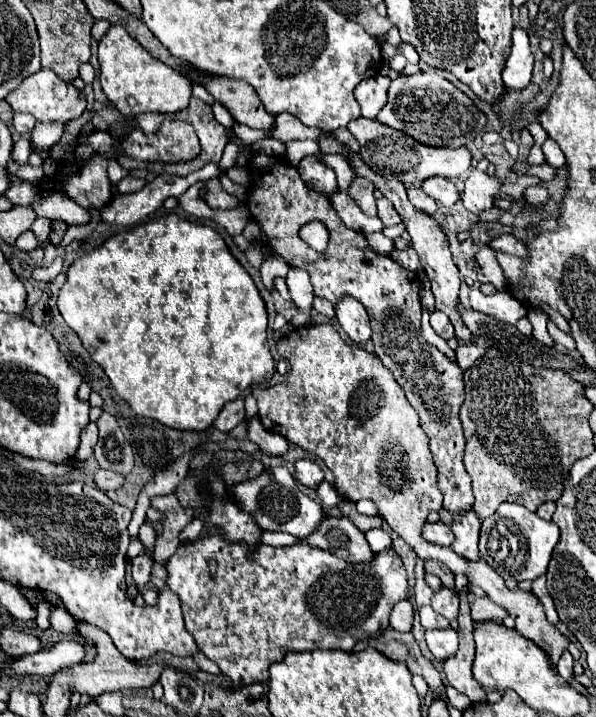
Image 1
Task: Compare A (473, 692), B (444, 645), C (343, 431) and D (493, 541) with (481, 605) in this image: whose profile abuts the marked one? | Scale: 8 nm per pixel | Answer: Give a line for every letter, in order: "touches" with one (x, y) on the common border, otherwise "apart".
A: touches (469, 607)
B: apart
C: touches (497, 604)
D: apart

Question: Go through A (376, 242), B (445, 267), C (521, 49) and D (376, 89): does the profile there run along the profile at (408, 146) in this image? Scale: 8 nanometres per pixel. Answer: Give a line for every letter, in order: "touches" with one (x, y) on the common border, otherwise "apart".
A: apart
B: touches (380, 173)
C: apart
D: touches (367, 118)

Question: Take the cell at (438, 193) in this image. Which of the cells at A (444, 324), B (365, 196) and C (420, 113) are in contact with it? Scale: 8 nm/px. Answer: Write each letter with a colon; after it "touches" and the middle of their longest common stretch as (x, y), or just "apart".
A: apart
B: apart
C: apart

